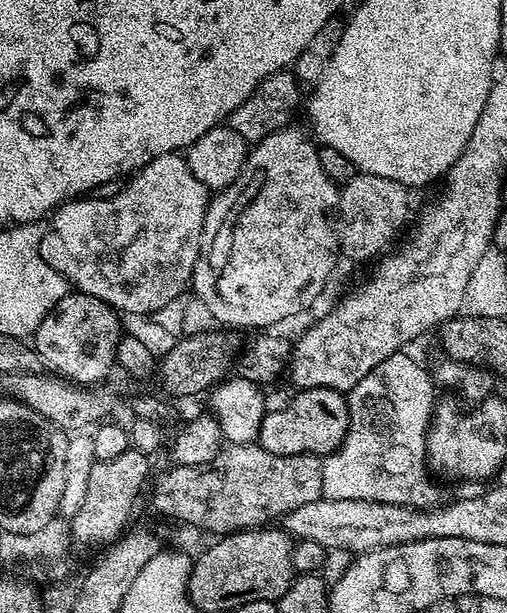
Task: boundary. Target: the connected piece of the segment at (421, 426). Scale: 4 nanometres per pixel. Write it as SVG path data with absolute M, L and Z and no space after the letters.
M404 351L396 352L371 370L348 393L349 430L337 450L322 461L322 497L327 500L375 501L409 508L434 507L440 501L439 490L427 476L426 460L426 434L435 411L433 388L435 382L430 371Z

